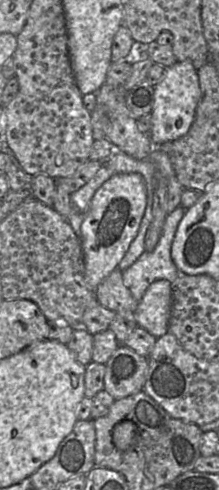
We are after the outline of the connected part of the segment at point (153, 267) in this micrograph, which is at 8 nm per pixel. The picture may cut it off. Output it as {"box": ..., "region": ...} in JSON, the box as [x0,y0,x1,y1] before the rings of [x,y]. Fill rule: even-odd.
{"box":[122,206,186,302],"region":[[[182,206],[170,212],[155,248],[144,251],[130,267],[122,271],[124,285],[138,302],[154,281],[165,279],[173,283],[178,278],[178,269],[171,257],[171,247],[185,213],[186,209]]]}

